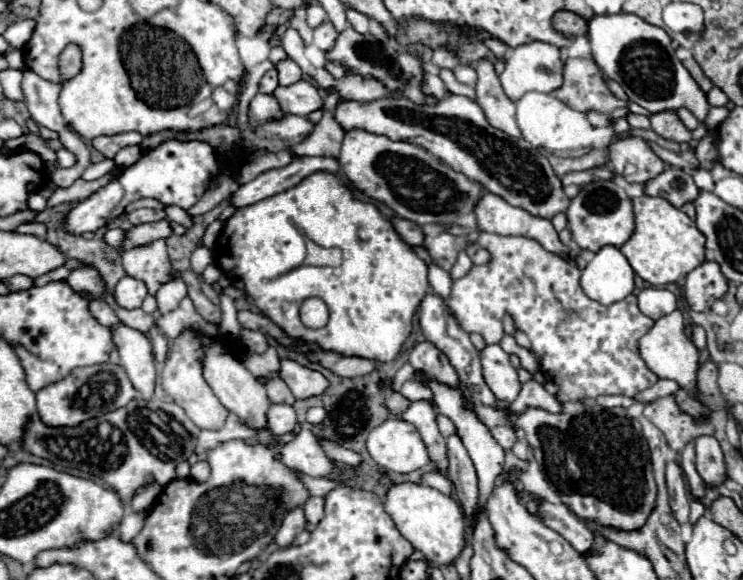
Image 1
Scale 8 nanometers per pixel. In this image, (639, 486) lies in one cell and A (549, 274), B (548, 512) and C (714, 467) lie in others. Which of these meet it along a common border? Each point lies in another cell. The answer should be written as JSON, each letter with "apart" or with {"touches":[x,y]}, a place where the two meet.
{"A":{"touches":[582,401]},"B":{"touches":[571,512]},"C":"apart"}

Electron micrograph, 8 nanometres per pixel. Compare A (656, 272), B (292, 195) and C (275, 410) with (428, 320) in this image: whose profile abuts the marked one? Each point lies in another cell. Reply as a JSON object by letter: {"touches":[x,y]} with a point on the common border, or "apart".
{"A":"apart","B":{"touches":[420,301]},"C":"apart"}

